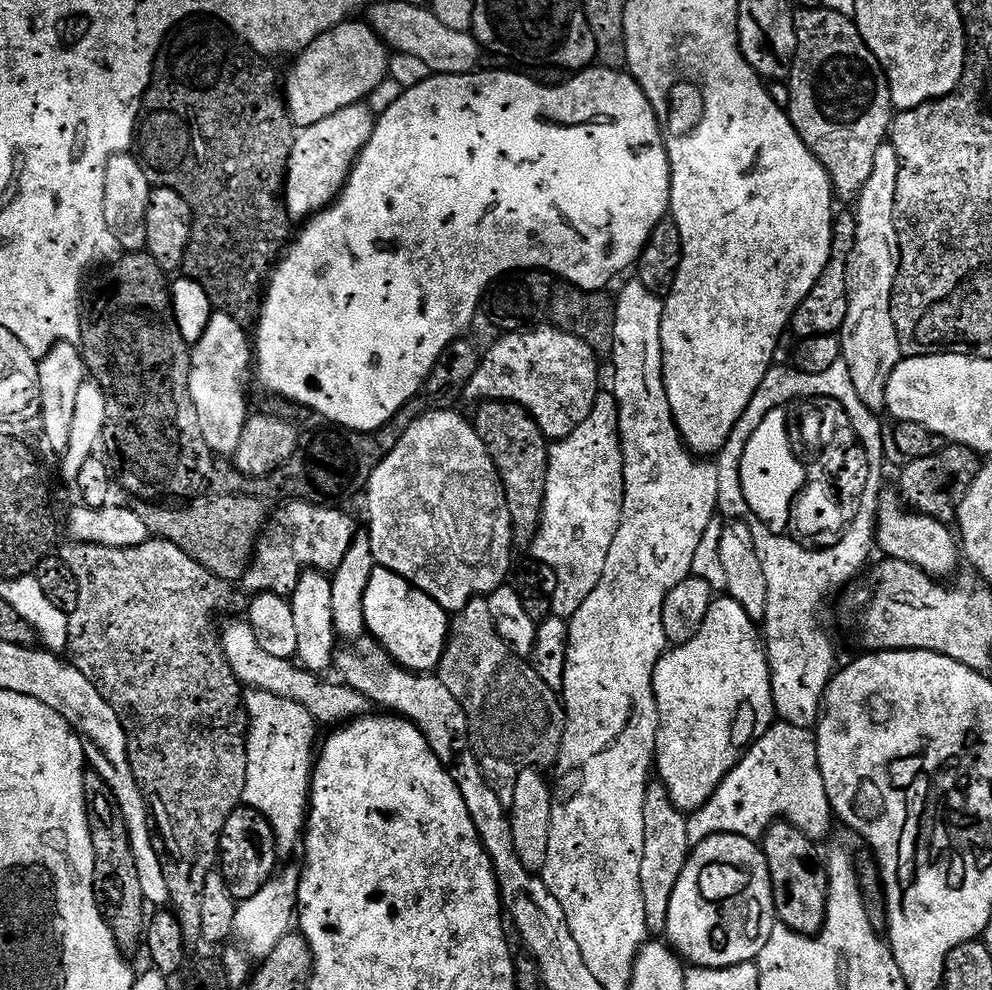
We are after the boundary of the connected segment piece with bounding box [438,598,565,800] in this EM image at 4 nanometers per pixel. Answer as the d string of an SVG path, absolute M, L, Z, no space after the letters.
M487 599L471 600L462 611L451 617L448 643L444 645L438 675L446 690L450 690L454 698L458 698L458 706L462 706L466 714L468 739L472 742L486 782L495 790L500 800L508 800L508 788L514 788L522 770L548 770L555 765L564 741L565 719L561 697L557 689L546 686L546 682L538 678L531 663L512 655L508 643L496 632Z

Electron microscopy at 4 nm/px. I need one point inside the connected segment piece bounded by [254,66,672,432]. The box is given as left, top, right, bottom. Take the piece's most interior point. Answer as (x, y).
(467, 178)

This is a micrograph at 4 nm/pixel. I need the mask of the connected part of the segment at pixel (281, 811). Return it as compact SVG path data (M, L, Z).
M274 693L249 695L246 700L248 713L248 765L246 766L246 790L243 803L258 810L270 822L276 835L276 850L281 857L299 849L306 831L306 817L312 790L312 770L318 724L298 702L287 700Z

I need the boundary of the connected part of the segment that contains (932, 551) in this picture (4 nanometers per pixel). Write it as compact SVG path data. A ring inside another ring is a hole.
M888 491L880 493L880 509L876 519L875 543L879 551L881 548L887 559L910 562L918 566L928 576L951 577L957 571L956 556L958 560L958 540L953 529L943 520L936 520L933 516L923 516L921 512L909 510L895 491L892 491L893 493Z

